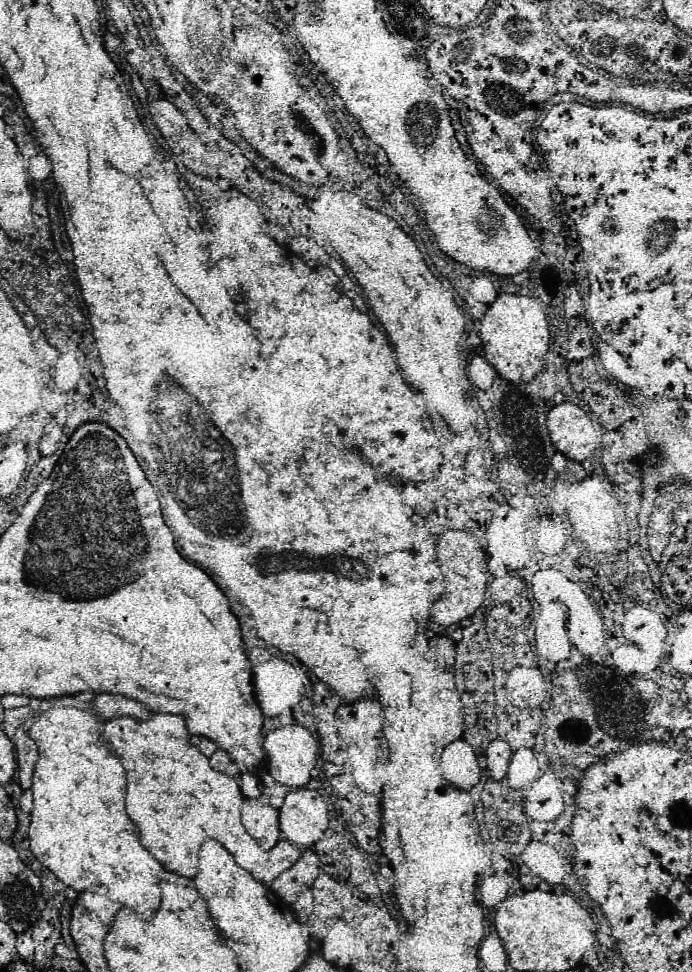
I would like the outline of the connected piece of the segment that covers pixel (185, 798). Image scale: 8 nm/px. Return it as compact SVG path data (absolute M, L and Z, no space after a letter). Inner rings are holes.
M156 715L144 723L130 717L110 719L102 729L102 739L116 751L120 763L126 769L126 815L138 827L142 845L166 871L186 879L194 879L200 873L198 853L206 839L220 843L234 857L236 865L250 873L256 873L258 865L266 861L266 853L244 831L242 795L238 783L228 773L214 771L208 765L208 757L190 745L190 733L186 731L184 721L180 717Z

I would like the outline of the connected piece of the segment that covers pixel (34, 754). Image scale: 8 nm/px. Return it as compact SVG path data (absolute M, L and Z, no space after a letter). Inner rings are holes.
M14 731L12 739L14 739L14 745L16 745L20 789L28 791L30 785L32 785L32 769L34 769L34 763L38 759L38 749L36 749L36 743L22 731Z

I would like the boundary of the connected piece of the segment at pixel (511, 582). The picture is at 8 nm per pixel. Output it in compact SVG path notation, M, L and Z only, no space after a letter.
M508 575L502 579L494 579L488 587L488 591L492 593L492 597L500 603L510 603L516 595L520 595L524 591L524 583L518 575Z

